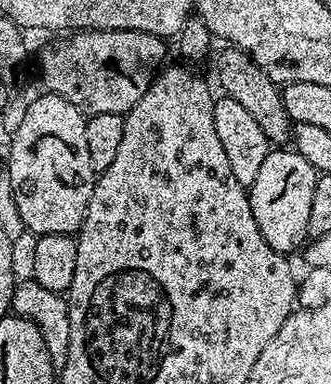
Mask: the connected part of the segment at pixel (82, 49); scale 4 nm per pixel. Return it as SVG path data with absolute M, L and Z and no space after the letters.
M83 30L72 36L68 44L44 54L43 80L48 93L65 98L87 116L126 114L151 84L151 68L164 63L164 41L153 34Z

